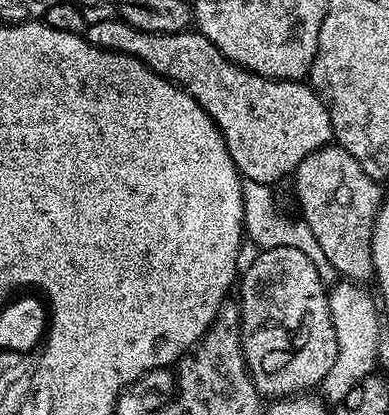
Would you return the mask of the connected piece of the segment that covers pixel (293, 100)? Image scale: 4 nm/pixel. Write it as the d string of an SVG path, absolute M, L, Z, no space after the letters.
M116 17L106 22L94 23L87 26L86 36L90 44L99 49L113 49L115 53L125 53L138 58L142 63L149 65L158 75L168 81L174 81L181 89L185 89L195 101L214 119L226 147L230 151L230 159L236 164L236 170L241 178L254 179L255 182L275 186L284 176L291 174L314 151L329 144L334 134L328 109L322 99L312 90L311 84L304 81L276 81L272 77L263 77L257 73L249 73L241 65L236 65L210 43L198 31L182 33L151 33L138 31L138 27L130 27L130 23Z

